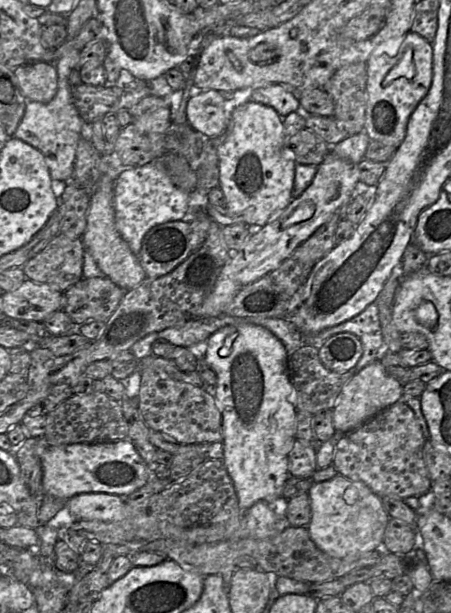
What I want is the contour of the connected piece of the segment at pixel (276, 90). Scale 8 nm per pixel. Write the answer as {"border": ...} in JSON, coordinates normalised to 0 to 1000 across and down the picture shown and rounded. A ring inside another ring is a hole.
{"border":[[[590,137],[561,147],[559,163],[605,176],[623,191],[632,191],[665,176],[663,162],[647,147],[656,144],[623,137]]]}

